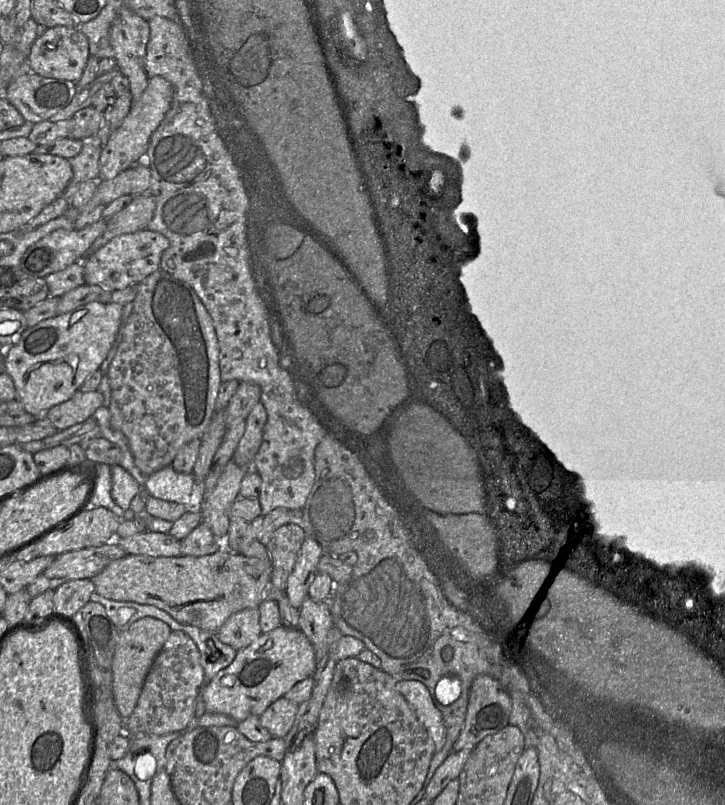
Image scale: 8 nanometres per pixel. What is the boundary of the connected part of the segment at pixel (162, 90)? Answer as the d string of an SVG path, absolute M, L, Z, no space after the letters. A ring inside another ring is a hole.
M161 76L149 78L148 85L137 100L132 99L129 113L120 127L104 138L100 154L100 180L115 178L122 171L142 161L147 153L152 134L155 132L171 106L173 87Z

